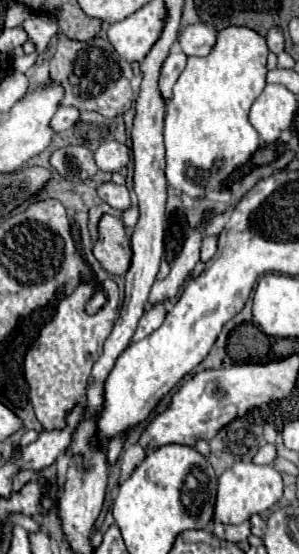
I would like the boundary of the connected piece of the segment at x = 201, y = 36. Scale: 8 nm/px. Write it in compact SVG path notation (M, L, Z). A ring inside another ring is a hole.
M204 23L188 25L178 35L178 45L186 55L206 57L216 45L216 31L206 27Z

